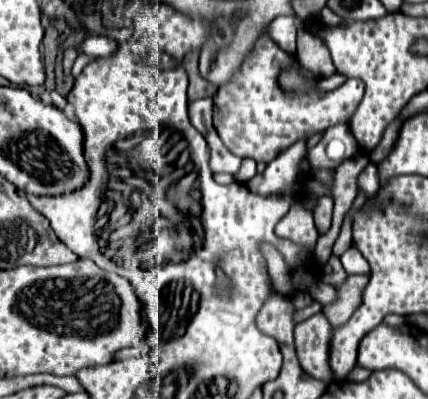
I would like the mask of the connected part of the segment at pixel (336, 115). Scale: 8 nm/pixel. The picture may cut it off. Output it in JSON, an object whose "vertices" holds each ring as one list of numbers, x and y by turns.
{"vertices":[[261,33,235,77,217,91,213,125,231,153,269,163,293,143,309,139,335,123,347,123,357,109,363,97,363,85,357,79,347,79,329,93,309,91,303,95,287,95,279,87,277,77,291,61,293,55,285,53,267,33]]}

